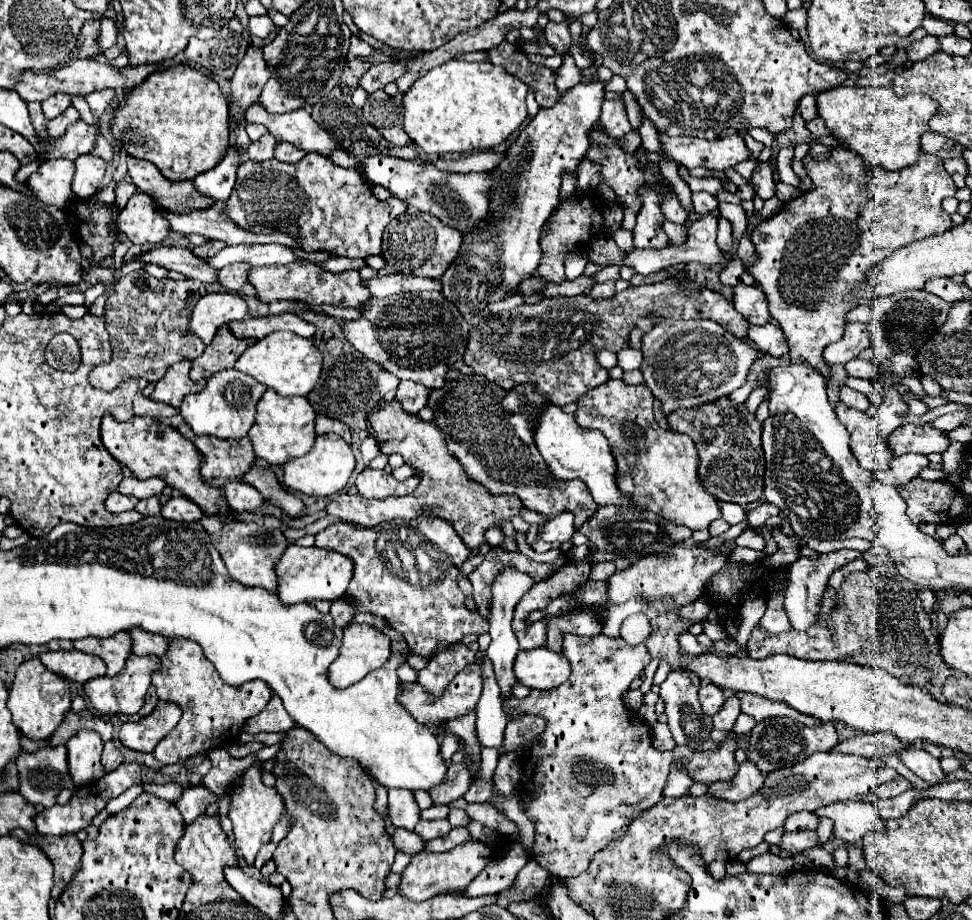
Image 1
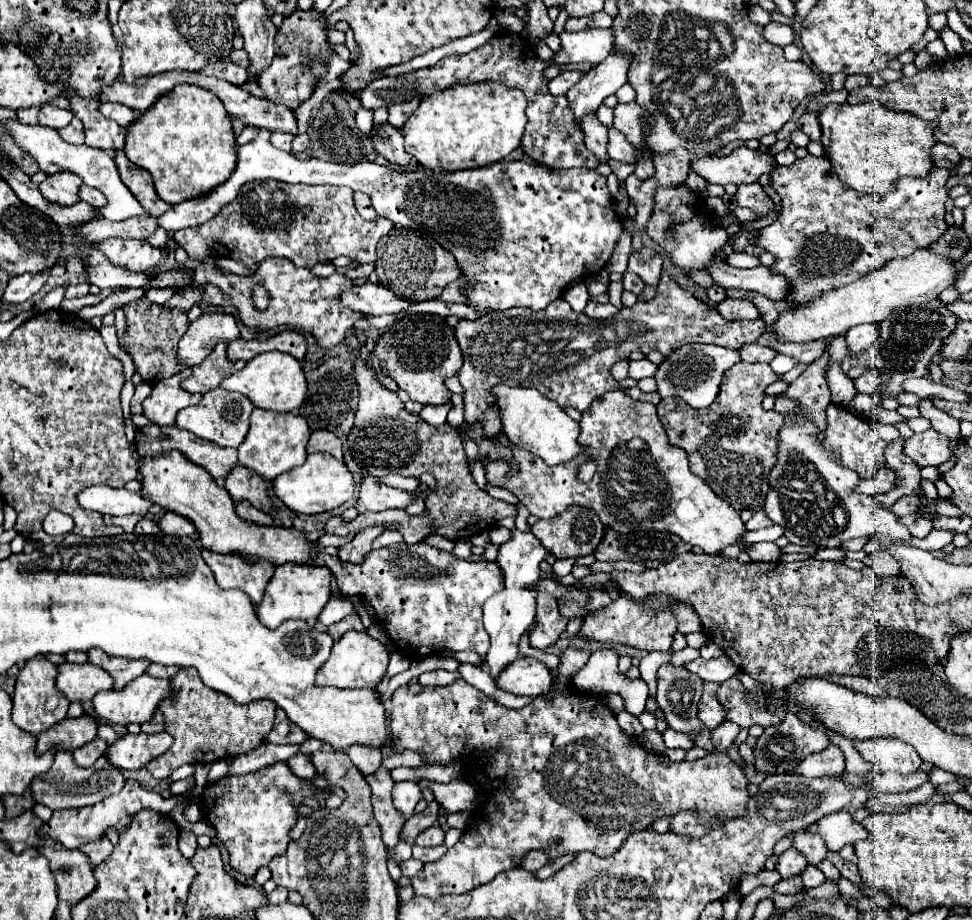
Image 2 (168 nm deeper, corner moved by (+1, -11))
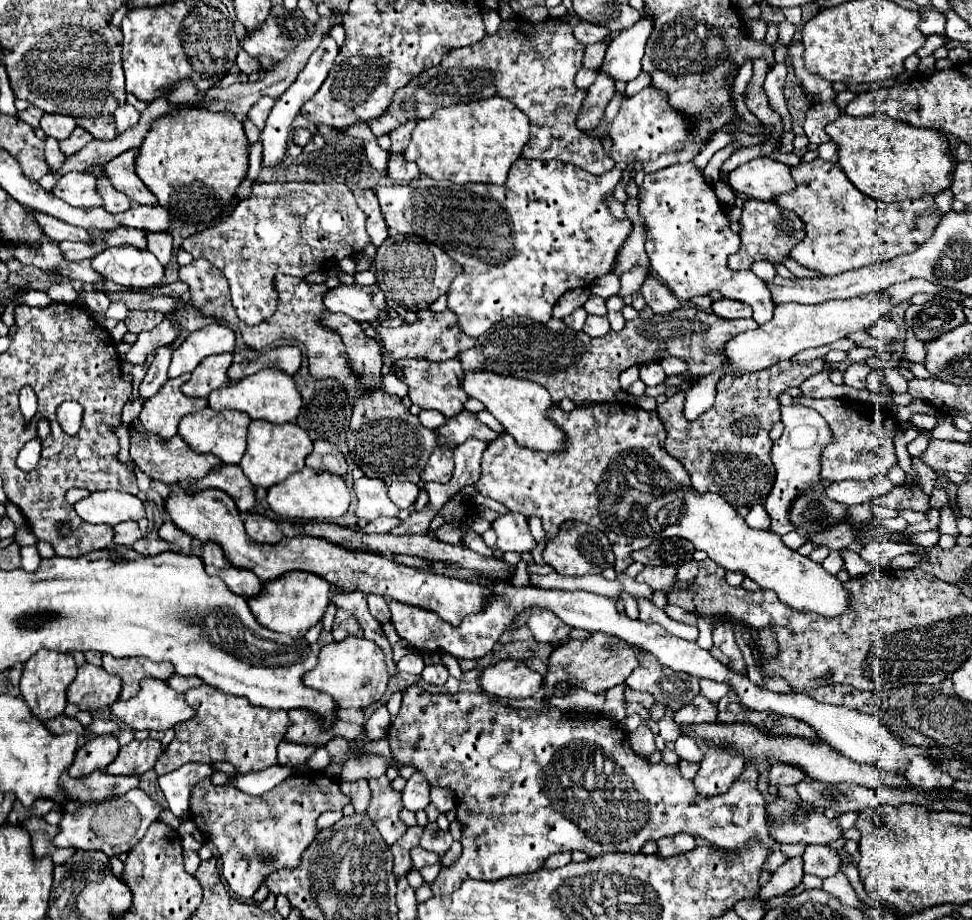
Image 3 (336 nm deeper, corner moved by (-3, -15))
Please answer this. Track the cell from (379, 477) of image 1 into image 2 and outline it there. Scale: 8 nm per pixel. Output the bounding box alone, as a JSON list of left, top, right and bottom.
[357,477,421,513]

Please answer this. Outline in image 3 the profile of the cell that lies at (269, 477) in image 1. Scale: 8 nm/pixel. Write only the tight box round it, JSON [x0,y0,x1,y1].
[185,465,255,513]

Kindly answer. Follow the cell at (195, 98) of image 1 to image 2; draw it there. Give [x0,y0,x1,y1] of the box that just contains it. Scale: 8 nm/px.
[125,85,237,205]

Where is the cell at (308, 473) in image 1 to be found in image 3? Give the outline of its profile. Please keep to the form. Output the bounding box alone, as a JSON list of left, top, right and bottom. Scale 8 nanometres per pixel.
[267,467,351,521]

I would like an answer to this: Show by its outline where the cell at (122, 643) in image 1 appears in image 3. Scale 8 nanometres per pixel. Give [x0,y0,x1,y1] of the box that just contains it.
[103,655,175,701]

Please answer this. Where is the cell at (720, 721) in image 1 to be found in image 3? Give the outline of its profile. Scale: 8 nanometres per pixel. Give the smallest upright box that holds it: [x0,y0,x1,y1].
[693,751,745,797]

